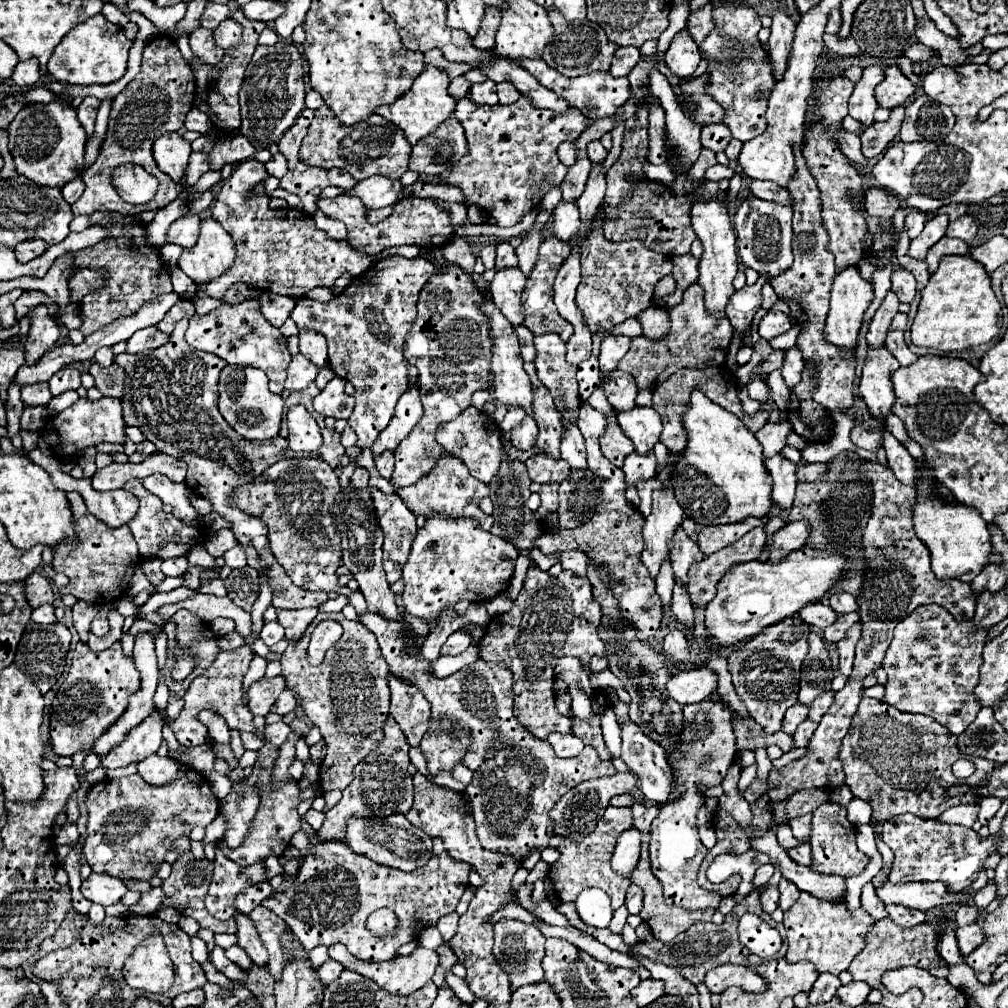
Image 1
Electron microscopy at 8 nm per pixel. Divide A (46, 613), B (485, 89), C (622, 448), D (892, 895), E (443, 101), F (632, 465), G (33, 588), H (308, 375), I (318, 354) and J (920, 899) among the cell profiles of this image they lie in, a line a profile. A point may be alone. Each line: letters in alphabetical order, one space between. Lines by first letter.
A
B
C
D J
E
F
G
H
I

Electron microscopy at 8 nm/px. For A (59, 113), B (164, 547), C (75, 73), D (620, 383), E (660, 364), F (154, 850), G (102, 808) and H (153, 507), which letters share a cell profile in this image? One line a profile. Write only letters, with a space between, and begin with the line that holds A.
A
B H
C
D
E
F G

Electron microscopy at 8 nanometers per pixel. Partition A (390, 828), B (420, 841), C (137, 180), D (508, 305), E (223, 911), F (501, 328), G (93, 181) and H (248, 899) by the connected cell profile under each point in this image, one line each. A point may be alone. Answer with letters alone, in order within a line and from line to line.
A B
C
D
E
F
G
H

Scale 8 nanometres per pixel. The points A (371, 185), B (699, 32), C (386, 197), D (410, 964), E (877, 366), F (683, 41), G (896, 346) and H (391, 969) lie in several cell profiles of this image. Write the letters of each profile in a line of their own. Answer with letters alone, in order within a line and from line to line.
A C
B
D H
E
F
G

